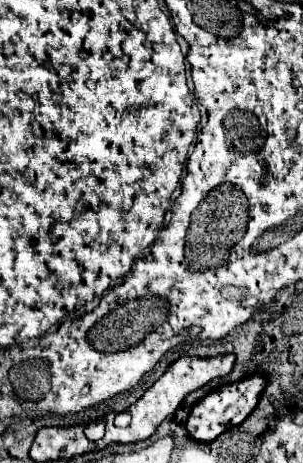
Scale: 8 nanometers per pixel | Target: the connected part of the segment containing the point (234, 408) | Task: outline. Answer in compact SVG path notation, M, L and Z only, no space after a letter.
M251 375L251 379L243 379L239 383L229 383L219 387L217 391L209 393L207 397L203 397L199 403L193 405L189 419L185 423L187 435L199 443L211 443L223 431L243 423L249 417L249 413L255 409L261 391L263 391L263 375Z

